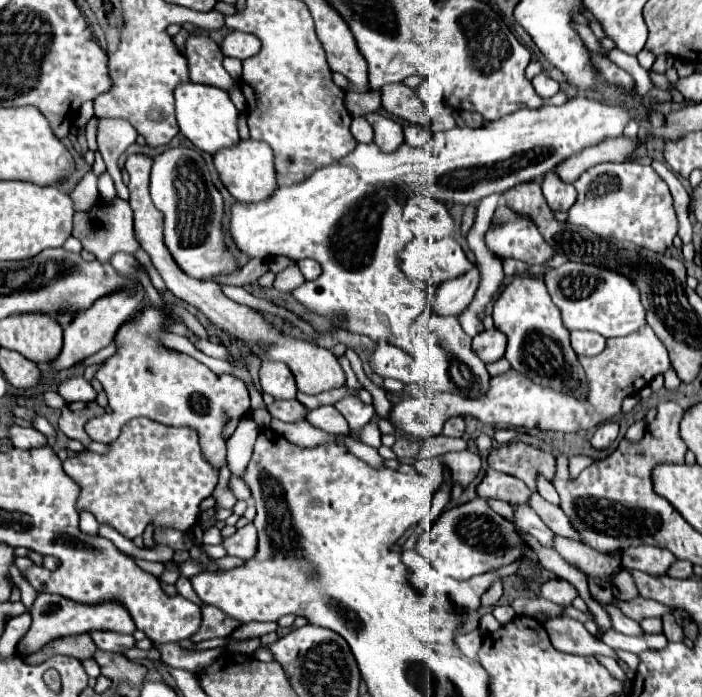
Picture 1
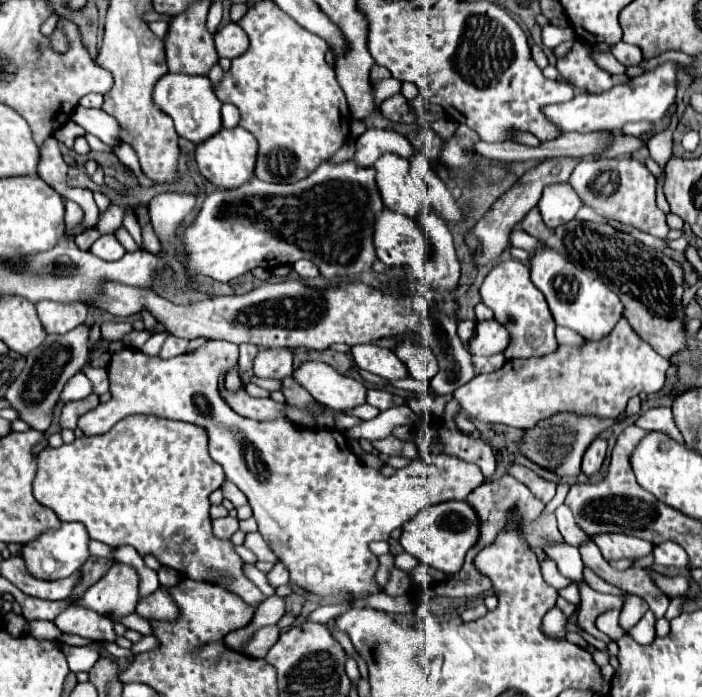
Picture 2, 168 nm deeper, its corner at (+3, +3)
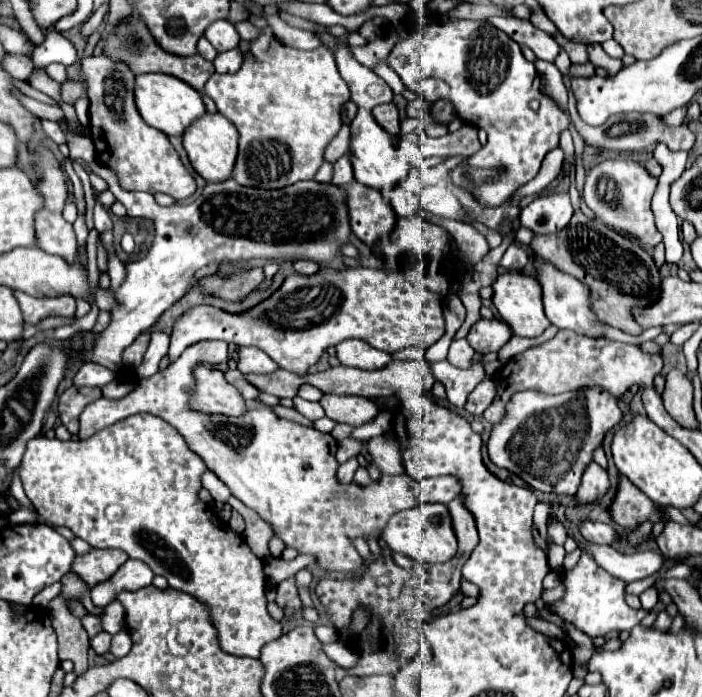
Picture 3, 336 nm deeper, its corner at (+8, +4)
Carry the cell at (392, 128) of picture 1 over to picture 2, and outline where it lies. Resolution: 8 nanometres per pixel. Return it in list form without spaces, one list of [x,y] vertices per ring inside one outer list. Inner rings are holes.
[[[366,129],[366,133],[360,135],[356,141],[354,163],[362,169],[372,167],[374,161],[386,151],[394,151],[396,155],[402,155],[406,159],[414,157],[414,153],[416,153],[416,149],[402,135],[398,135],[394,131]]]

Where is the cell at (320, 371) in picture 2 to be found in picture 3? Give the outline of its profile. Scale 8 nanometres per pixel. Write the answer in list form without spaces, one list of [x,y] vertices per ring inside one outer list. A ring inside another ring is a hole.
[[[323,394],[319,400],[325,414],[333,418],[335,422],[345,422],[351,426],[361,426],[369,422],[379,408],[369,400],[361,396],[349,396],[349,394]]]

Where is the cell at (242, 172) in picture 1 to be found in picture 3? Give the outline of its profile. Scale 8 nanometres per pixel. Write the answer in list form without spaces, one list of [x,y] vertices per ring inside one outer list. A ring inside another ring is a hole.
[[[221,114],[201,116],[183,134],[183,146],[187,150],[191,166],[207,182],[221,182],[221,180],[225,182],[225,178],[233,176],[233,162],[237,160],[237,142],[239,142],[237,128],[227,118],[223,118]]]

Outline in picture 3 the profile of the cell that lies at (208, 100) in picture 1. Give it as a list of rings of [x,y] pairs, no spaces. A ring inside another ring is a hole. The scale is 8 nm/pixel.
[[[141,74],[141,76],[137,76],[135,100],[137,100],[137,108],[139,108],[139,114],[143,116],[143,120],[149,126],[165,132],[167,136],[183,136],[185,130],[207,112],[201,92],[191,90],[191,86],[187,82],[181,82],[179,78],[175,78],[171,74]]]

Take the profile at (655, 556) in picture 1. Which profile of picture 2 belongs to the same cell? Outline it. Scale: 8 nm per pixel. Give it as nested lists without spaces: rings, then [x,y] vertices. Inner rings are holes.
[[[606,533],[606,535],[594,535],[592,541],[598,545],[598,549],[602,551],[602,557],[606,561],[614,561],[614,559],[620,559],[620,557],[644,557],[648,555],[654,545],[652,543],[646,543],[638,537],[632,537],[632,535],[622,535],[622,533]]]

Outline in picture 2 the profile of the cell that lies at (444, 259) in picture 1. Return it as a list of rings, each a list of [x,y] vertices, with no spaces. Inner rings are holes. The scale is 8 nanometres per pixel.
[[[384,207],[374,221],[374,249],[376,257],[388,267],[420,267],[426,261],[428,247],[416,219]]]

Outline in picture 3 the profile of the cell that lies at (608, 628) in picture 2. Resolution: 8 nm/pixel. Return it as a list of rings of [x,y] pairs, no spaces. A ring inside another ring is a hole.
[[[581,554],[579,564],[573,570],[567,570],[565,578],[565,596],[563,600],[551,604],[551,608],[567,622],[571,622],[575,628],[585,632],[587,636],[605,636],[611,630],[631,630],[637,626],[649,612],[645,610],[633,610],[625,602],[625,586],[627,582],[611,576],[601,566],[597,566],[587,554]]]

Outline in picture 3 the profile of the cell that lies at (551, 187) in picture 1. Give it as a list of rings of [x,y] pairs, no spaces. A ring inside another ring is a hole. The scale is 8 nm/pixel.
[[[553,192],[535,198],[521,210],[521,226],[535,234],[555,234],[569,224],[573,206],[567,192]]]

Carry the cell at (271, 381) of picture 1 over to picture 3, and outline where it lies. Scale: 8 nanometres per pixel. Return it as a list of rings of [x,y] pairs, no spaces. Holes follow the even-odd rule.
[[[239,348],[239,370],[243,374],[271,374],[277,368],[277,362],[273,362],[263,350]]]

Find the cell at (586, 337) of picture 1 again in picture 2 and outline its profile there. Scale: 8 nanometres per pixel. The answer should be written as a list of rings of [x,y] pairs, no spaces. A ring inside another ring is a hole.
[[[556,327],[556,339],[558,339],[560,345],[562,343],[566,343],[566,345],[570,345],[570,343],[584,343],[584,339],[578,333],[574,333],[574,331],[566,329],[566,327]]]

